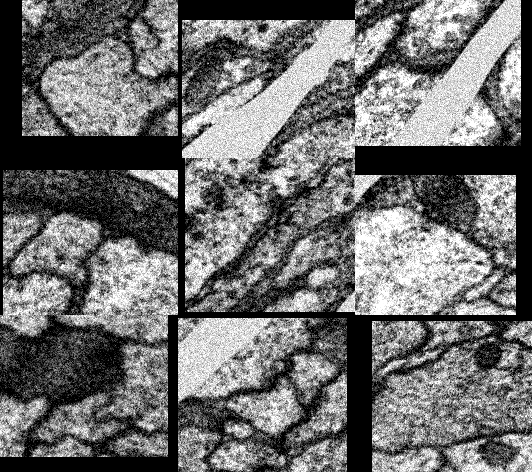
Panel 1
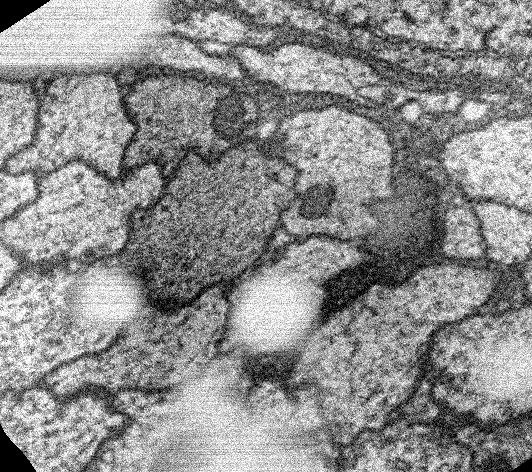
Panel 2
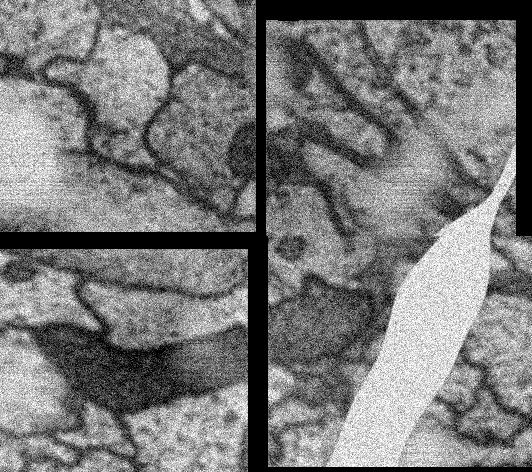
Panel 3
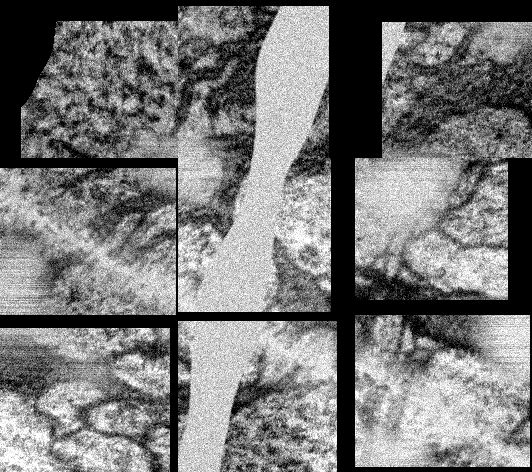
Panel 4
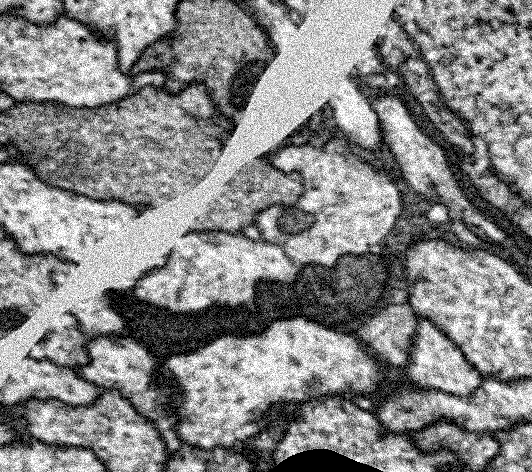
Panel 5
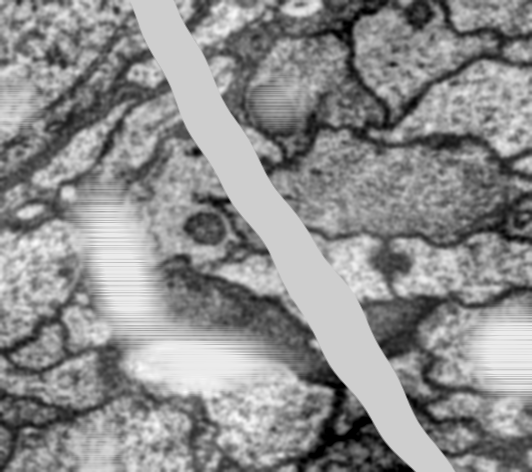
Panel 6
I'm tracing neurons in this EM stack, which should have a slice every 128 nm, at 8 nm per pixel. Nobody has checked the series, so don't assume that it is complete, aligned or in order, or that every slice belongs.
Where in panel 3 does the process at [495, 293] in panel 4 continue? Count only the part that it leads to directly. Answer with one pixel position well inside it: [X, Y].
[151, 318]

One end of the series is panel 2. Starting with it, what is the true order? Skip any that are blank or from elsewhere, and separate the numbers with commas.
2, 5, 6, 3, 1, 4

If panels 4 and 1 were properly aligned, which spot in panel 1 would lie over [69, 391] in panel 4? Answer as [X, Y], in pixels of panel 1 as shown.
[206, 437]

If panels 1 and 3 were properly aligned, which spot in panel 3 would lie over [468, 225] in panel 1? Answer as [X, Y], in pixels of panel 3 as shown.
[229, 184]

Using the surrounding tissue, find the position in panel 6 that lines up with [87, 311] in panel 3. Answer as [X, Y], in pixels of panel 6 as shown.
[419, 275]

